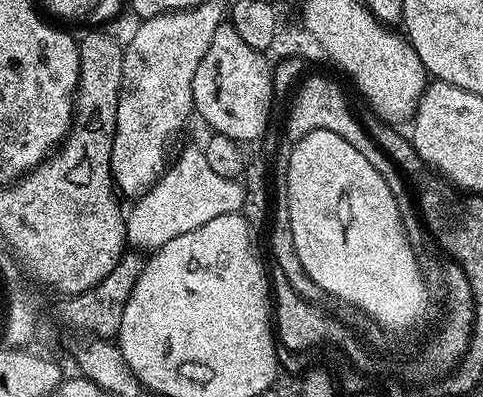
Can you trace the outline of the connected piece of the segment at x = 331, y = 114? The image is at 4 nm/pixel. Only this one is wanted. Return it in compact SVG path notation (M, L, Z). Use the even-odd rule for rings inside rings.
M305 77L291 99L286 121L288 123L282 128L285 135L301 134L306 136L315 130L338 132L338 136L342 136L342 140L346 140L346 144L354 144L354 148L358 148L358 152L362 152L362 156L366 156L366 160L370 160L370 164L374 164L374 168L378 168L382 180L386 180L386 184L390 184L390 192L394 192L394 200L398 204L398 212L402 216L404 231L410 240L412 251L416 253L418 264L421 266L424 262L424 237L429 232L418 213L417 203L414 201L413 195L412 198L408 195L410 193L409 187L400 171L396 169L395 164L388 159L386 152L382 152L380 146L374 144L374 140L364 131L359 117L355 113L352 115L352 110L348 107L348 98L340 91L339 84L331 82L328 78Z

